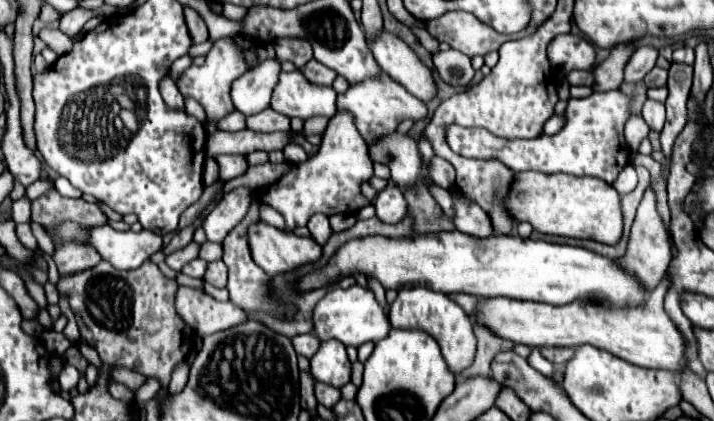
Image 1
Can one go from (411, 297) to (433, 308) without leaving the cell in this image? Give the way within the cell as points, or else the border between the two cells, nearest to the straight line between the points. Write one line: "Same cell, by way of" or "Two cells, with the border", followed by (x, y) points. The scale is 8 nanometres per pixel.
Same cell, by way of (433, 302)

